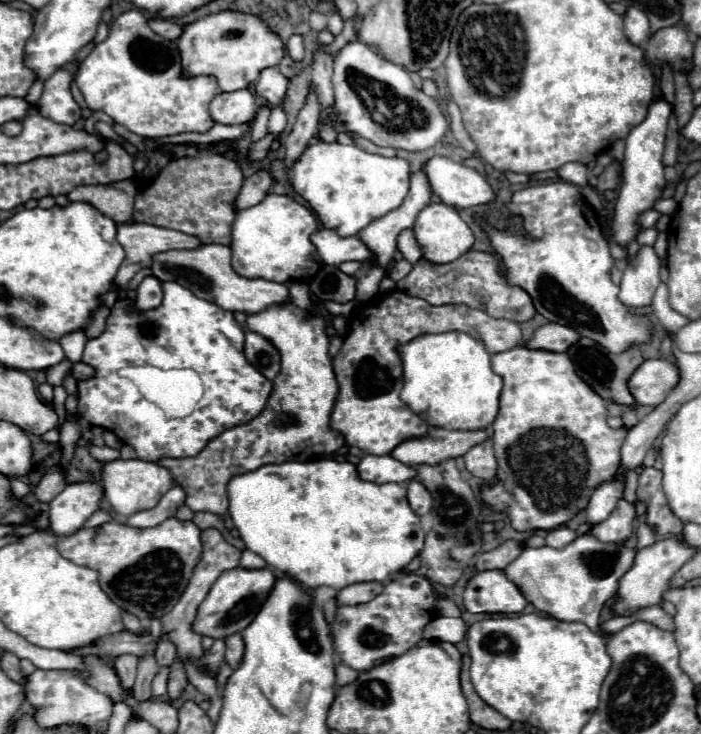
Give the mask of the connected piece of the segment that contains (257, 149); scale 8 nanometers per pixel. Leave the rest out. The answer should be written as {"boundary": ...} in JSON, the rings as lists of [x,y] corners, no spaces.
{"boundary":[[[267,134],[267,136],[265,136],[265,138],[261,138],[259,142],[255,142],[255,144],[251,146],[249,160],[263,160],[263,158],[267,156],[267,150],[269,150],[271,142],[273,142],[273,140],[277,140],[277,138],[279,138],[277,134]]]}

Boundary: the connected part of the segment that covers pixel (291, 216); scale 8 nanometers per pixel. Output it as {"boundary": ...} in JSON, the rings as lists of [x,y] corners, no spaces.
{"boundary":[[[267,194],[257,206],[239,210],[231,224],[231,266],[239,276],[263,278],[287,284],[289,280],[309,280],[321,266],[309,236],[317,230],[317,220],[291,196]]]}

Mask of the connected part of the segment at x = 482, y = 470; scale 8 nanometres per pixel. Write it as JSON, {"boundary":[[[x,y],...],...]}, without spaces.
{"boundary":[[[487,438],[485,442],[475,444],[473,448],[469,448],[463,458],[465,458],[467,470],[473,476],[477,476],[477,478],[481,478],[485,482],[491,482],[495,478],[497,460],[493,456],[493,442],[491,442],[491,438]]]}

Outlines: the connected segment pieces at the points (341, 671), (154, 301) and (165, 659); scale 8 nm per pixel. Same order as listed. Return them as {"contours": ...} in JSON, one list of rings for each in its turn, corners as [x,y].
{"contours":[[[[337,664],[335,672],[337,672],[337,686],[347,686],[359,676],[359,672],[355,672],[353,668],[347,668],[345,664]]],[[[153,276],[143,278],[143,282],[137,288],[137,298],[135,298],[135,306],[139,310],[151,310],[157,308],[163,300],[163,290],[161,290],[161,282],[155,280]]],[[[159,638],[157,640],[157,648],[155,648],[155,660],[161,666],[169,666],[177,660],[179,656],[175,656],[175,646],[167,640],[167,638]]]]}

